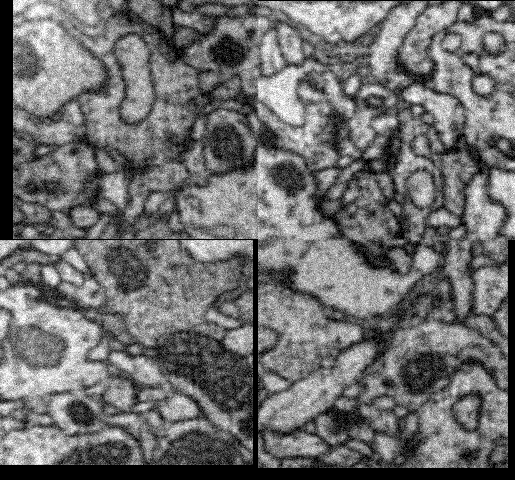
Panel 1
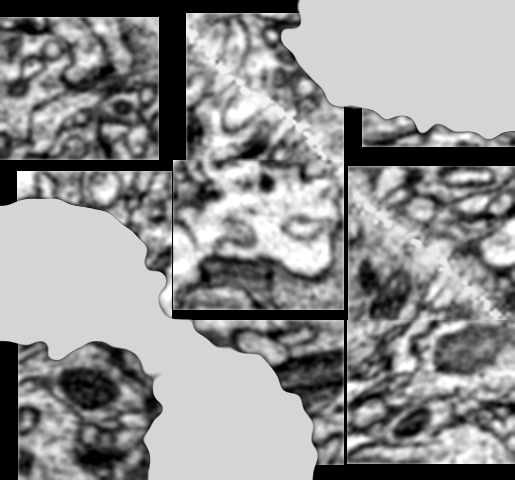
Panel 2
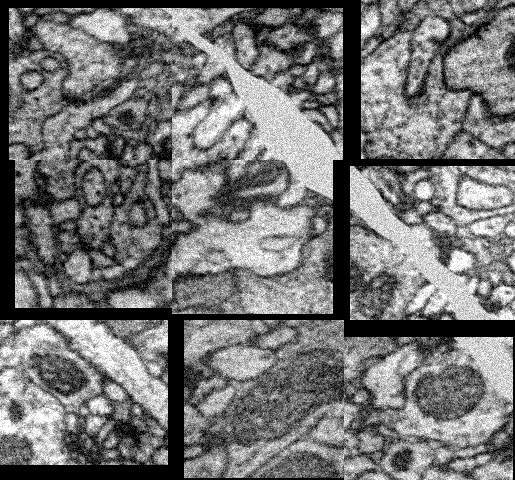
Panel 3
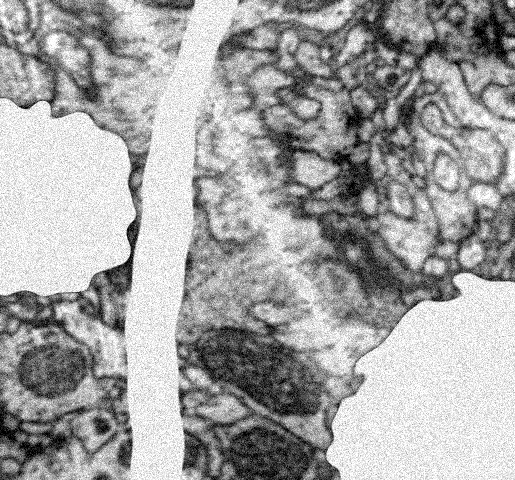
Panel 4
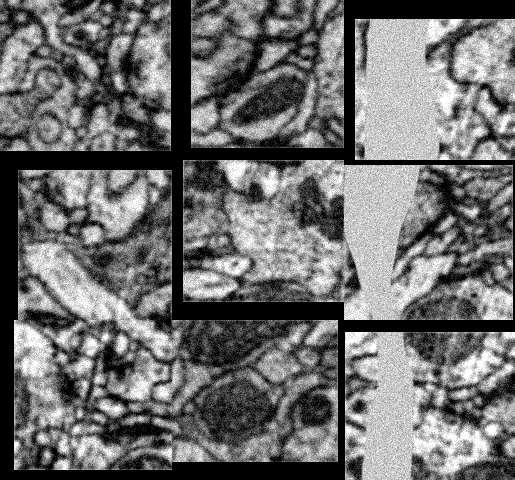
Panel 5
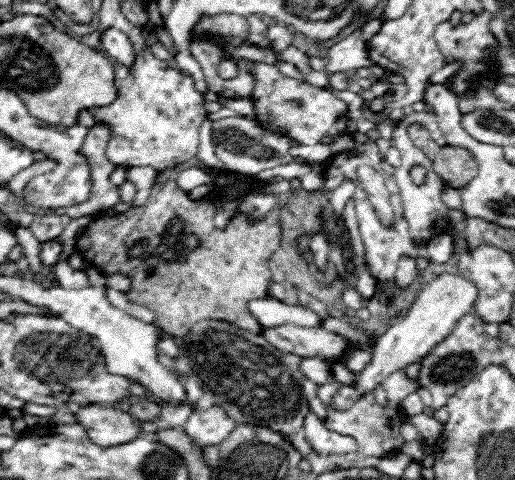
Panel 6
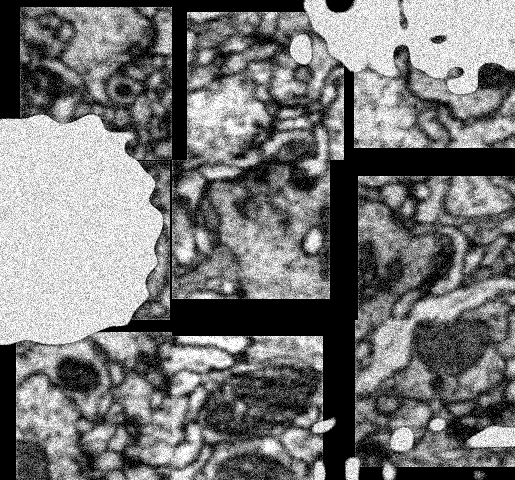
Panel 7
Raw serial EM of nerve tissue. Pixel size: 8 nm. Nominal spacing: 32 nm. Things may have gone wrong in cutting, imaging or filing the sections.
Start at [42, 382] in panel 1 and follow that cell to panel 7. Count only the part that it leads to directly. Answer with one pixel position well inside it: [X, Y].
[454, 351]

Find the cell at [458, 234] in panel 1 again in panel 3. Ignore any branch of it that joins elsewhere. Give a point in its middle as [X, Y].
[67, 241]

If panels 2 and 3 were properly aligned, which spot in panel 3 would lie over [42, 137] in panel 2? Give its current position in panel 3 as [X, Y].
[57, 148]

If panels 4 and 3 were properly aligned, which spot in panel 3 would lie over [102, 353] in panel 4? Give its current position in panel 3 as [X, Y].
[393, 383]

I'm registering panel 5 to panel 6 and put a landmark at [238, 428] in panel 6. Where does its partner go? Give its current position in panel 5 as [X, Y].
[252, 369]

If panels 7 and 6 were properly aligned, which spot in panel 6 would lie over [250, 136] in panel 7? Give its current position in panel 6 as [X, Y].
[276, 122]

